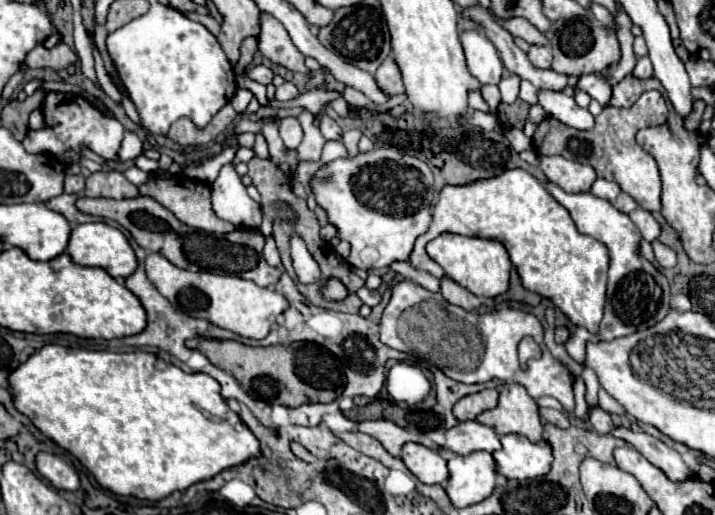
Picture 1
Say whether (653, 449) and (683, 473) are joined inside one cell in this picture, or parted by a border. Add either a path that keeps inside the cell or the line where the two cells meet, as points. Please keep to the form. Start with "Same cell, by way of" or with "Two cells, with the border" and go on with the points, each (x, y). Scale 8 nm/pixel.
Same cell, by way of (665, 458)

